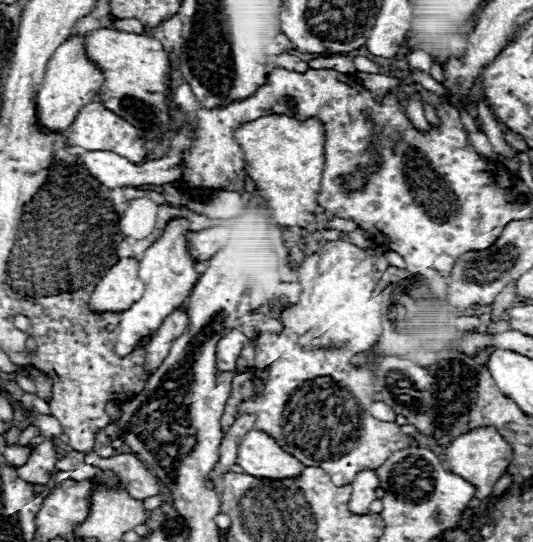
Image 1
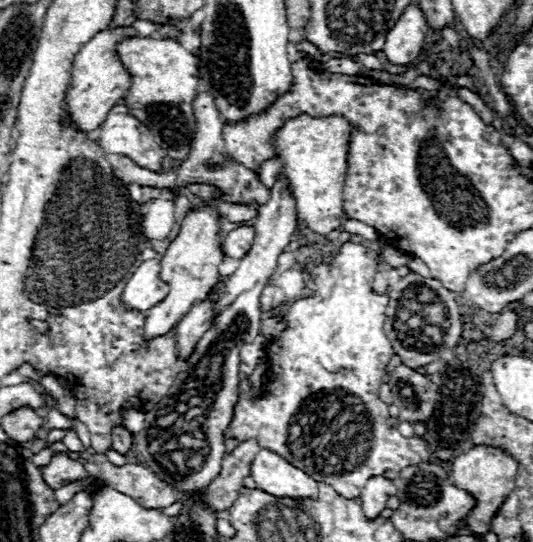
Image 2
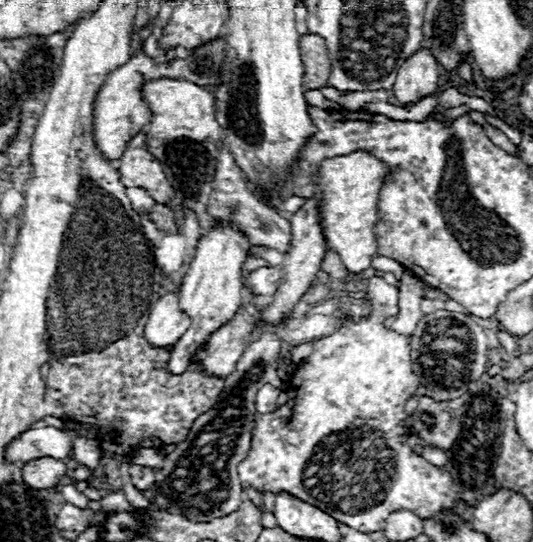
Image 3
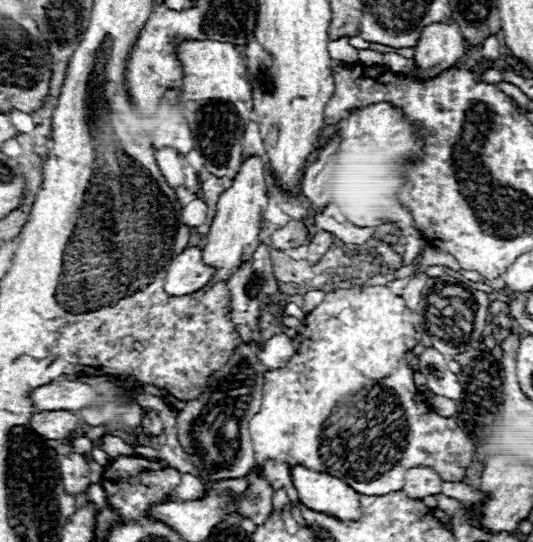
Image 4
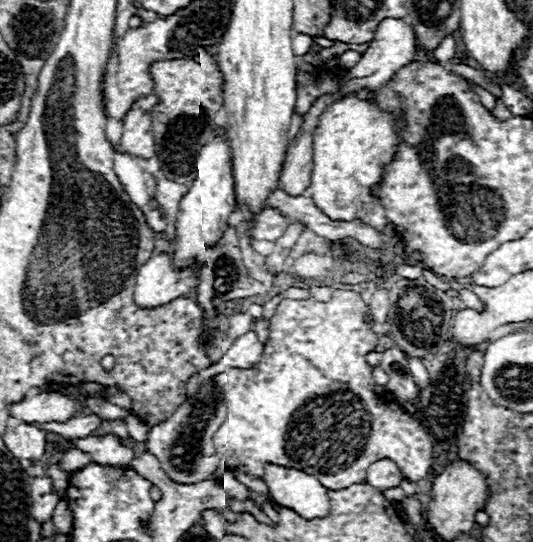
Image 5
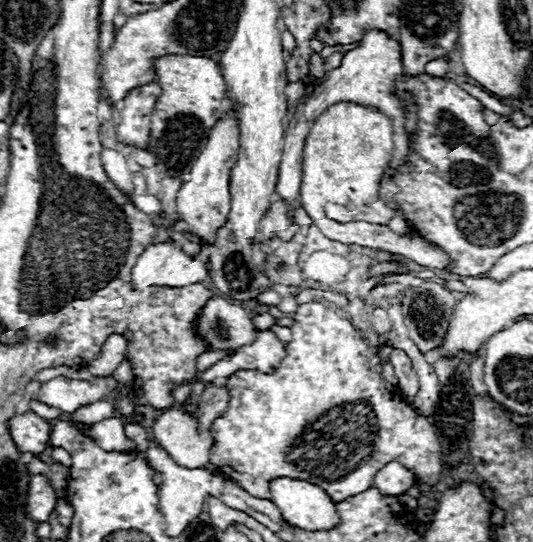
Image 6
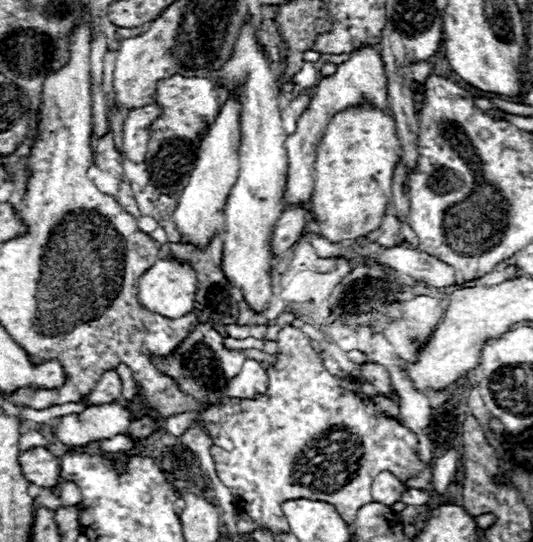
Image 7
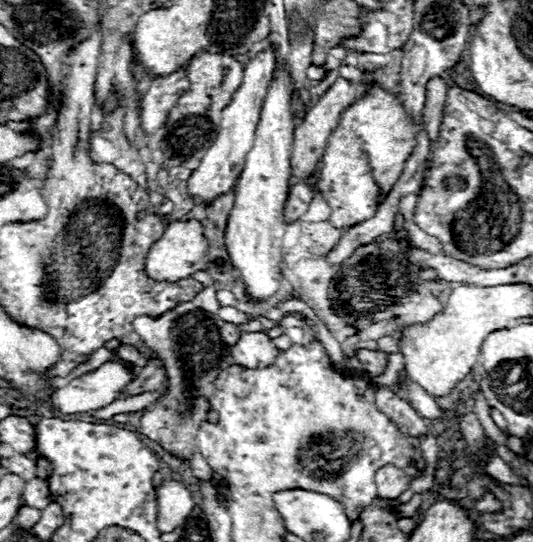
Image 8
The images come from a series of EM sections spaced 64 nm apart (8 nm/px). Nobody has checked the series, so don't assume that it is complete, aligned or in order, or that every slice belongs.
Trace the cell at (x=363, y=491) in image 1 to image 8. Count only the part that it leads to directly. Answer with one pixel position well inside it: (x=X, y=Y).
(x=392, y=483)

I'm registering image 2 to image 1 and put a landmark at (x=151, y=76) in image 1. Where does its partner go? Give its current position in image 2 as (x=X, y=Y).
(x=171, y=80)

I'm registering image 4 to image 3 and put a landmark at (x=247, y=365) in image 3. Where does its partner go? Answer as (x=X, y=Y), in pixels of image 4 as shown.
(x=260, y=316)

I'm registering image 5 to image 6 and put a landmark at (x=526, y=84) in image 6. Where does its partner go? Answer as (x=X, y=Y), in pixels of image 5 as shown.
(x=528, y=68)

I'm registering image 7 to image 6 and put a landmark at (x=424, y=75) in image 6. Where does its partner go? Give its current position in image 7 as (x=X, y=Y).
(x=412, y=73)

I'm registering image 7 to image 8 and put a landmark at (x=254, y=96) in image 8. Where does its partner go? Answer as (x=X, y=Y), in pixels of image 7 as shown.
(x=236, y=114)

